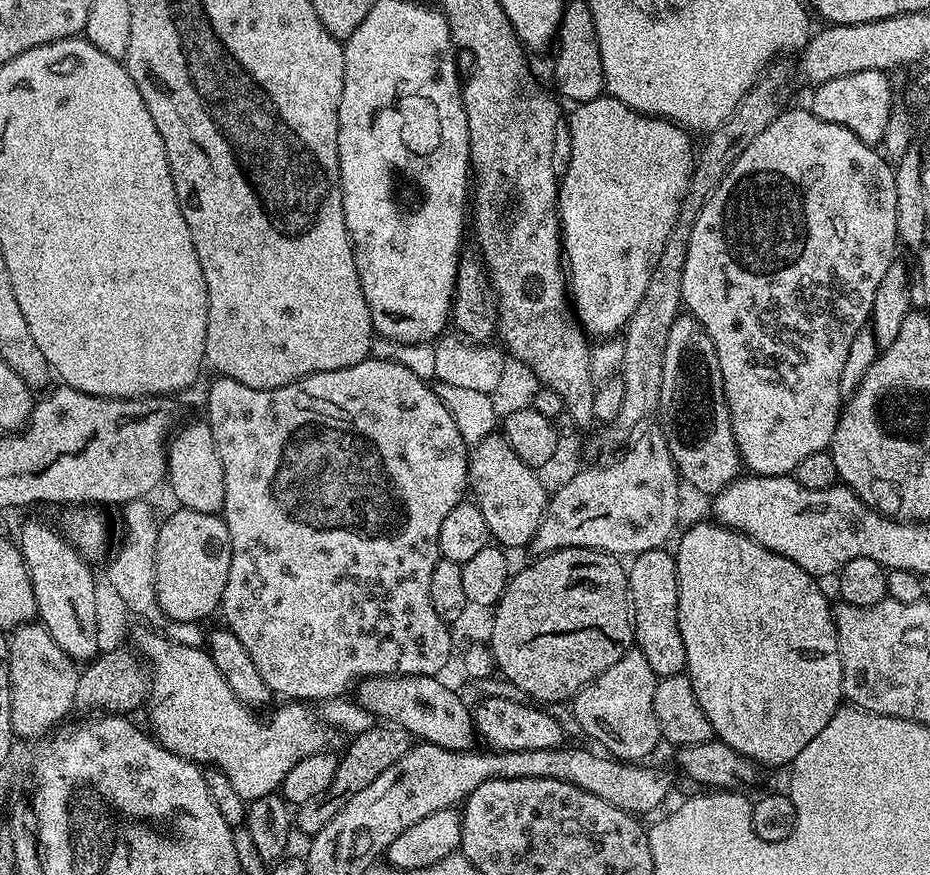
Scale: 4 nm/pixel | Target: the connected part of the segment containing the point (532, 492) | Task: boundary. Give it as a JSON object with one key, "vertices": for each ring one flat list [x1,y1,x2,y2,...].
{"vertices":[[489,434,471,449,468,458,468,487,471,499,486,518,488,535,499,547,528,548,550,499,550,493,539,481,537,469,526,466,506,442,503,434]]}

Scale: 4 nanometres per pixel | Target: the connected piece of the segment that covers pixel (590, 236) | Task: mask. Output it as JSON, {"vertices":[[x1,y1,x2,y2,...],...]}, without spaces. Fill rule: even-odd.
{"vertices":[[607,94,594,98,585,104,577,104,571,109,572,117,566,120,566,136,572,139,572,157,568,160,568,169,563,169,560,182,560,242,562,255,566,265,566,276,571,303,574,305,574,315,580,322,589,337,602,336,601,338,612,338,623,333,628,327,628,320,638,310,638,302,642,302,642,294,646,294,646,286,650,282,650,274,654,266,658,266,658,258,662,258,662,246,666,246,666,238,676,225,676,219,680,213,680,204,688,193,688,183,692,177,692,165,694,163,693,137,689,135,680,125,672,123,671,120,661,120,659,116,643,116,634,111,630,106,618,102,614,97]]}

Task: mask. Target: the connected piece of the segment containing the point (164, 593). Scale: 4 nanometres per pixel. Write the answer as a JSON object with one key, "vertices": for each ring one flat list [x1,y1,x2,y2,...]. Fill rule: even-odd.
{"vertices":[[177,507,158,524,156,552,151,556,152,583,154,585,154,604,165,612,168,620,178,622,204,622,211,612,220,606,220,599,226,590,226,578,230,574,230,530,223,515,215,512,199,512,189,508]]}

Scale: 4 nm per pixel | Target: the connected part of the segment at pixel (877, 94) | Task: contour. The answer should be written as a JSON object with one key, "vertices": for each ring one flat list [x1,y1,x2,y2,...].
{"vertices":[[858,70,858,74,842,74,842,78,830,78,825,84,815,85,810,103,810,111,826,122,846,126,862,142,873,146,879,145,894,111,892,105,892,86,888,82,888,72,878,70]]}

